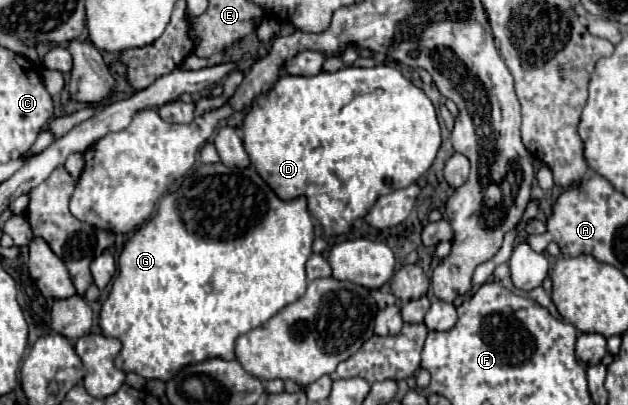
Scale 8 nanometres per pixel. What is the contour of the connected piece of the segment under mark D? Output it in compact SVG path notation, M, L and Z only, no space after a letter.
M385 64L373 68L347 66L317 76L283 74L267 96L259 96L251 104L241 130L245 150L259 176L281 200L305 196L309 212L323 224L327 236L347 232L353 220L363 218L379 196L417 182L441 146L441 128L431 100L397 68Z

